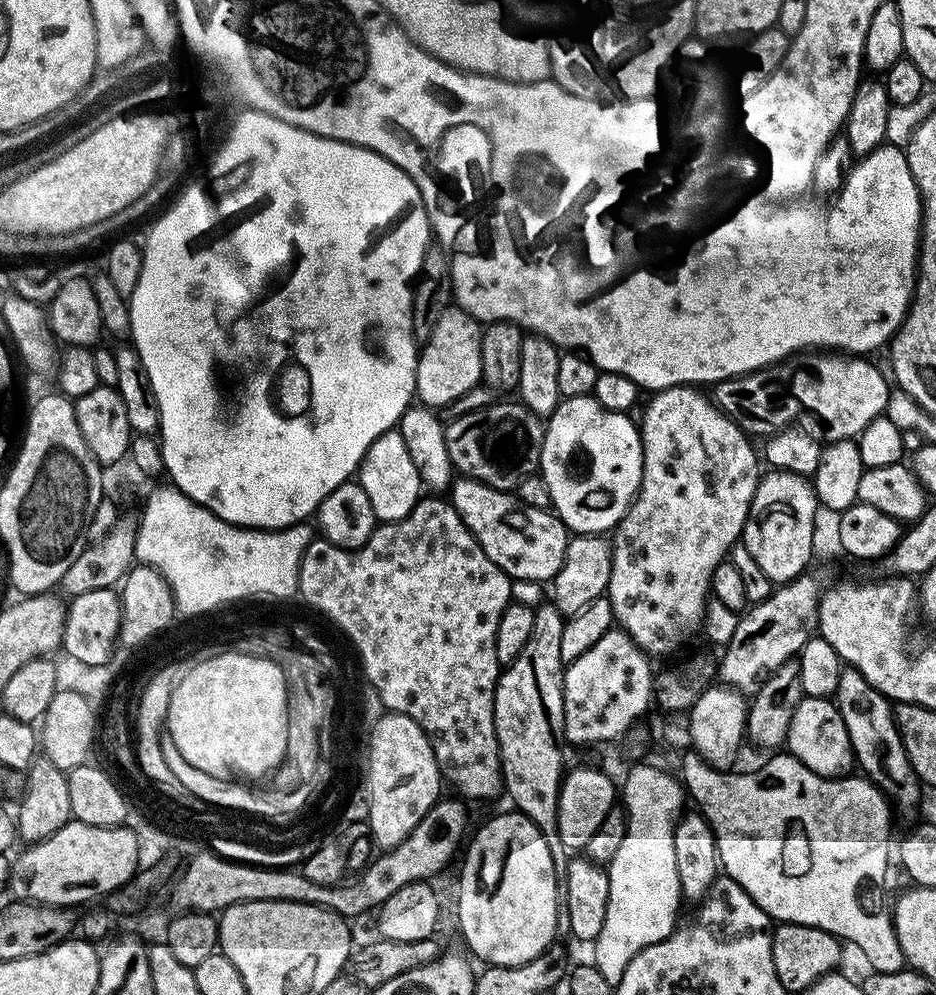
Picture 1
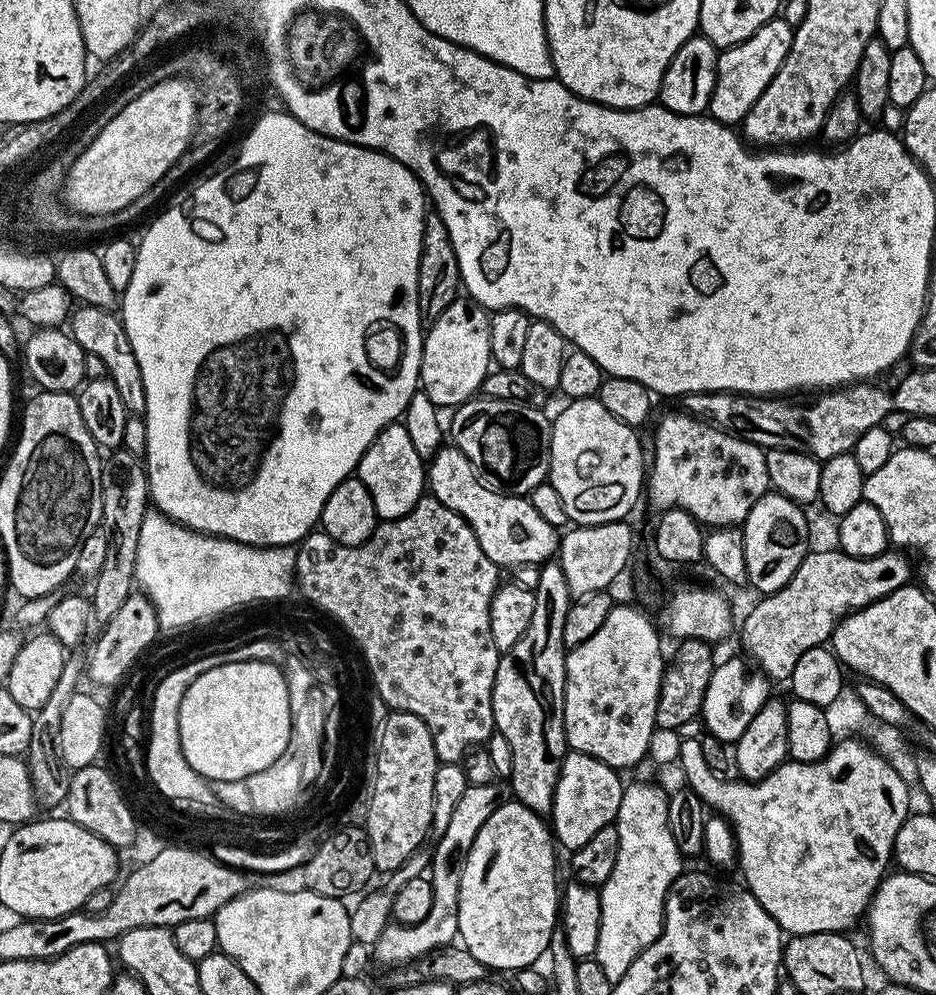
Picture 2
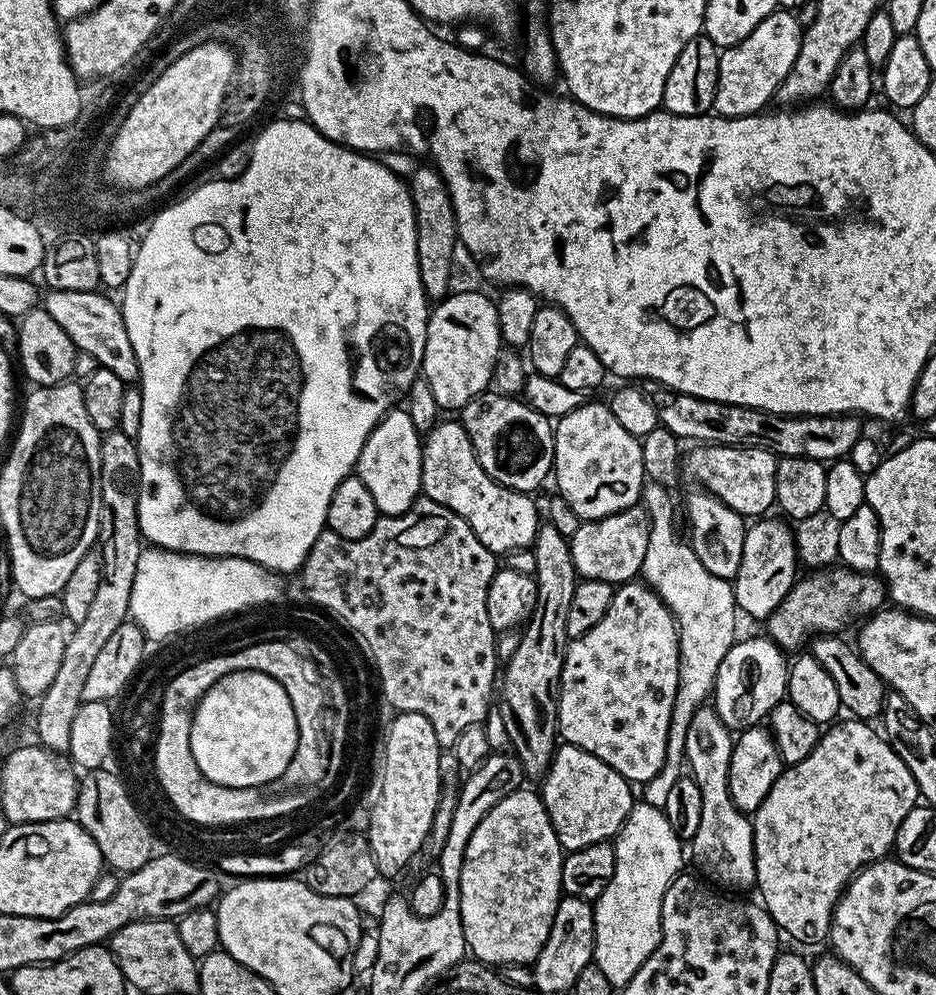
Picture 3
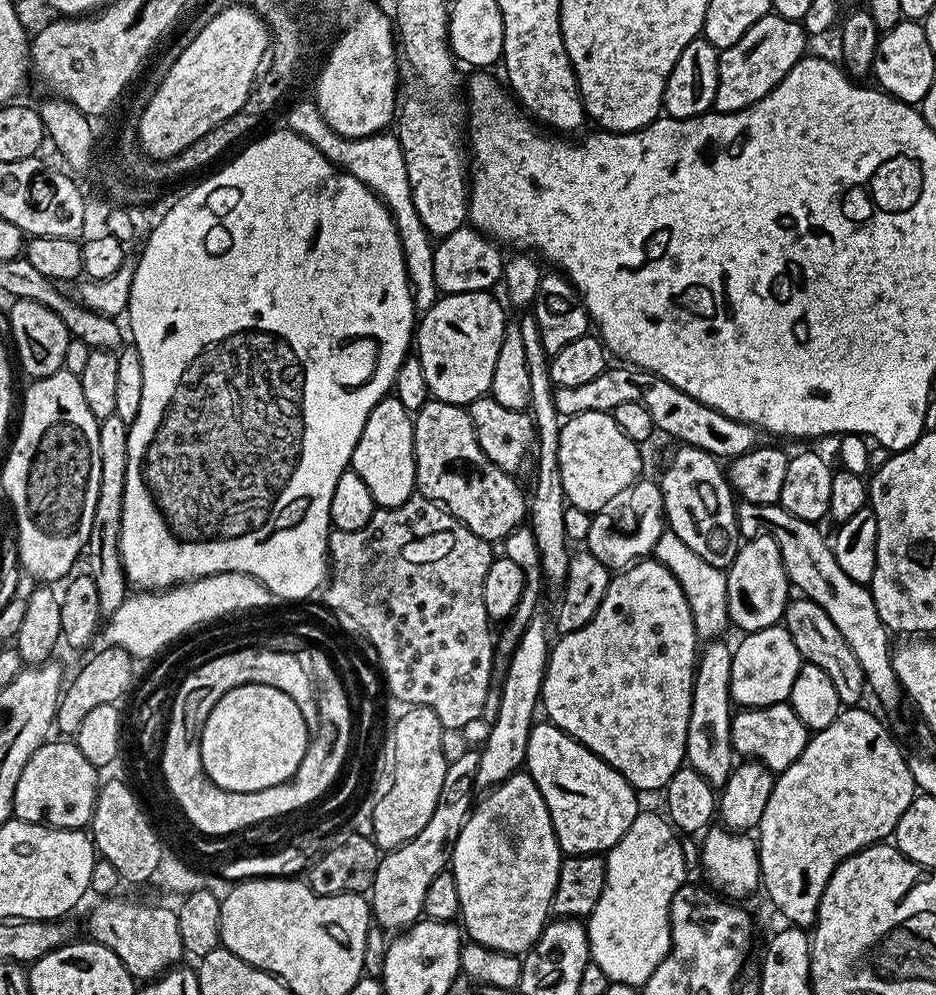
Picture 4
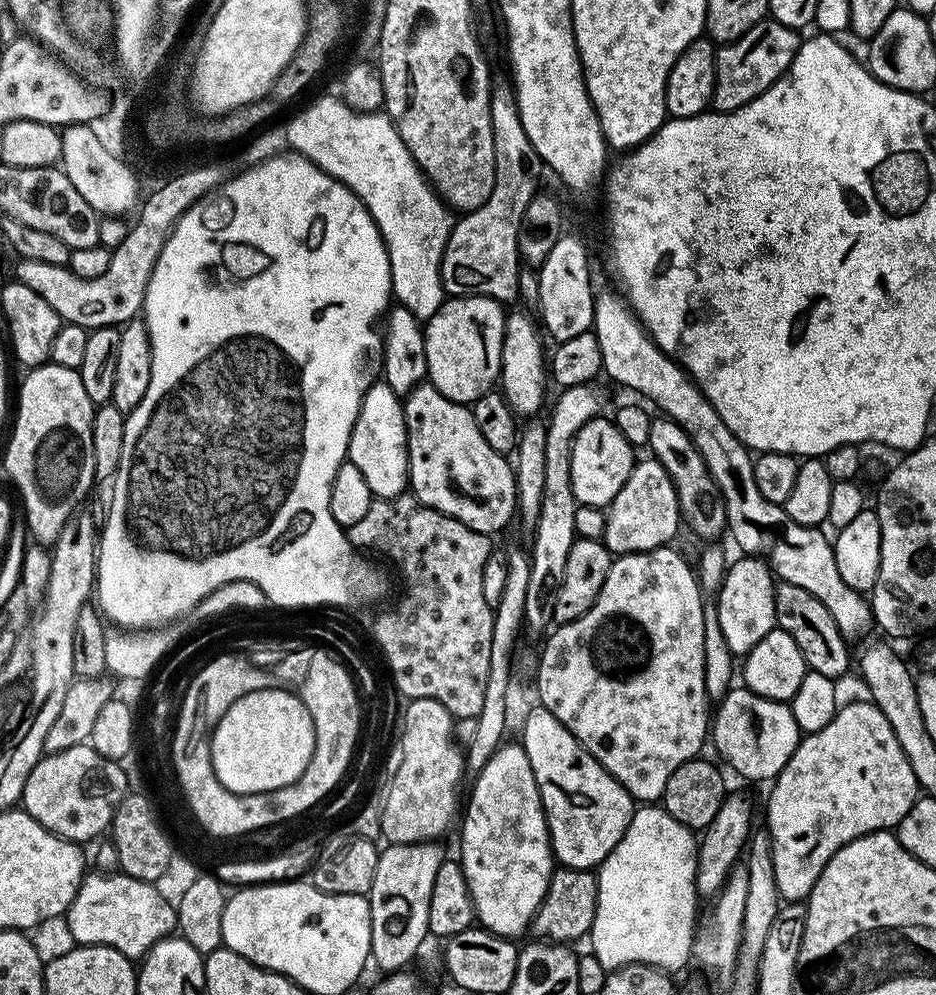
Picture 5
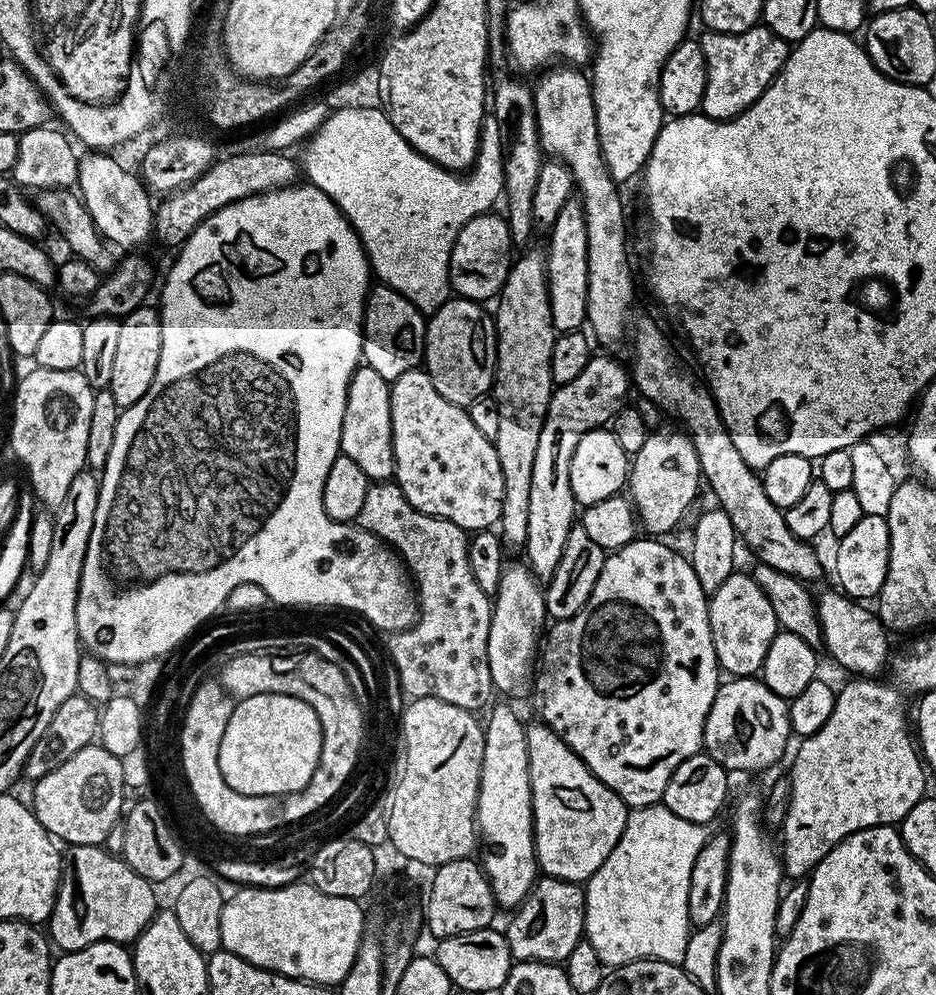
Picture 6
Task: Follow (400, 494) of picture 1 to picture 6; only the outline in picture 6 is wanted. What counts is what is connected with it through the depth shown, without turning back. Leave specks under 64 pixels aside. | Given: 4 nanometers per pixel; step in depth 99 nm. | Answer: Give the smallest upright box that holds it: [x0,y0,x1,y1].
[340,366,396,482]

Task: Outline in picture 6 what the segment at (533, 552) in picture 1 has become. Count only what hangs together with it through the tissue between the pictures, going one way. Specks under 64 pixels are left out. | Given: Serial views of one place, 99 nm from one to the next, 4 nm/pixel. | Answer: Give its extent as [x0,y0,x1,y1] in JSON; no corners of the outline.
[390,368,502,530]

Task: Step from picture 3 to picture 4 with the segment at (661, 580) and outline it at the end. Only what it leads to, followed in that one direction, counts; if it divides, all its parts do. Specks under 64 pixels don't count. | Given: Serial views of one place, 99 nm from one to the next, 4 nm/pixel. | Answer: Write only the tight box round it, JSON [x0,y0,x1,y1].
[653,528,730,642]

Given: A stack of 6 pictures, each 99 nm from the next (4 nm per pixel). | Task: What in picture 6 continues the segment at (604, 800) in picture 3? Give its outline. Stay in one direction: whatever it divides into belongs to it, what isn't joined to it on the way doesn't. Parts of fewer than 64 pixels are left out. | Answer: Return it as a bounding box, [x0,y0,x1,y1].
[528,722,630,882]

